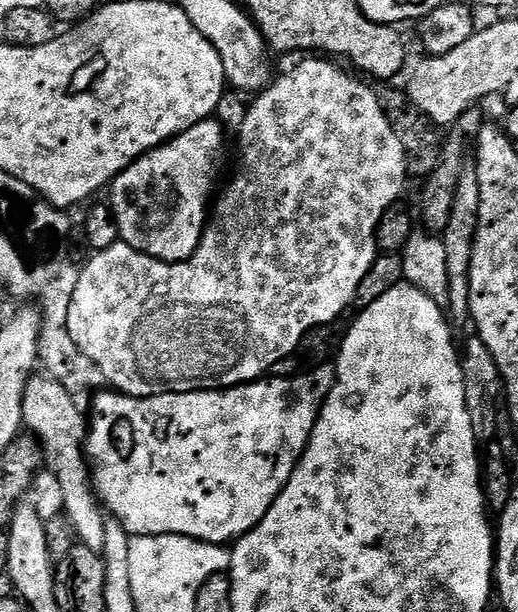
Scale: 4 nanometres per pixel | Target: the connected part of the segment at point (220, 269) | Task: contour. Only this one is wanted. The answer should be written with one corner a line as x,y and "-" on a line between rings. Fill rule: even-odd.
307,56
288,74
274,79
265,90
259,91
255,102
247,110
239,126
239,171
218,198
213,213
205,226
203,239
193,256
185,262
162,262
147,254
137,252
120,240
109,248
92,253
91,259
79,271
76,291
73,292
68,310
68,330
77,348
100,366
108,383
118,393
134,398
152,398
158,394
184,394
194,390
225,390
229,386
242,386
244,382
262,379
271,365
282,358
292,357
298,351
303,337
314,326
330,326
355,301
355,293
365,280
365,272
377,257
375,230
385,212
396,205
403,194
403,185
409,182
407,153
393,132
393,124
379,102
379,94
371,91
363,82
334,66
334,61
319,56

